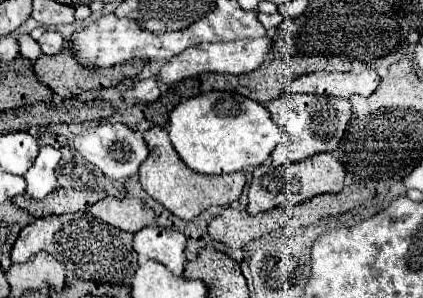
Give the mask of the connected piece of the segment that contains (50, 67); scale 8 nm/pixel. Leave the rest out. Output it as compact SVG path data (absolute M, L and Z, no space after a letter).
M63 48L57 56L39 56L33 64L35 76L53 90L55 96L71 98L73 94L107 88L115 82L115 68L109 70L87 70L73 58L69 48Z

